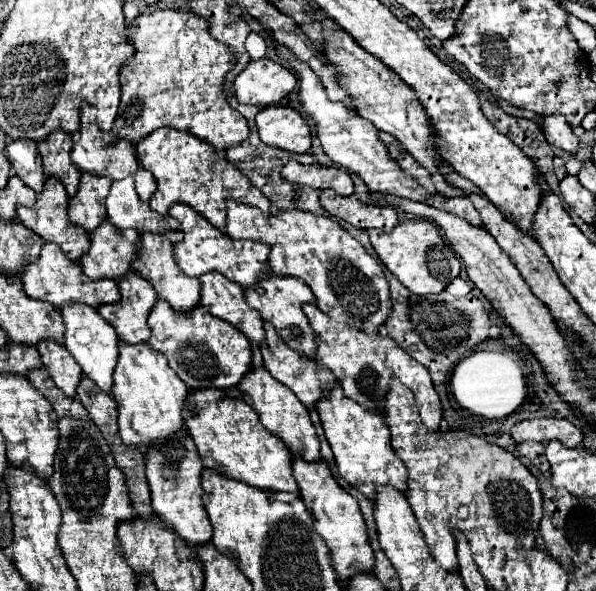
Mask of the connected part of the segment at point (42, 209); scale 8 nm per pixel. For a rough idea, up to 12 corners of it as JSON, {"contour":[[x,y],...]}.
{"contour":[[46,179],[34,207],[18,219],[74,263],[90,247],[84,229],[68,221],[68,195]]}

